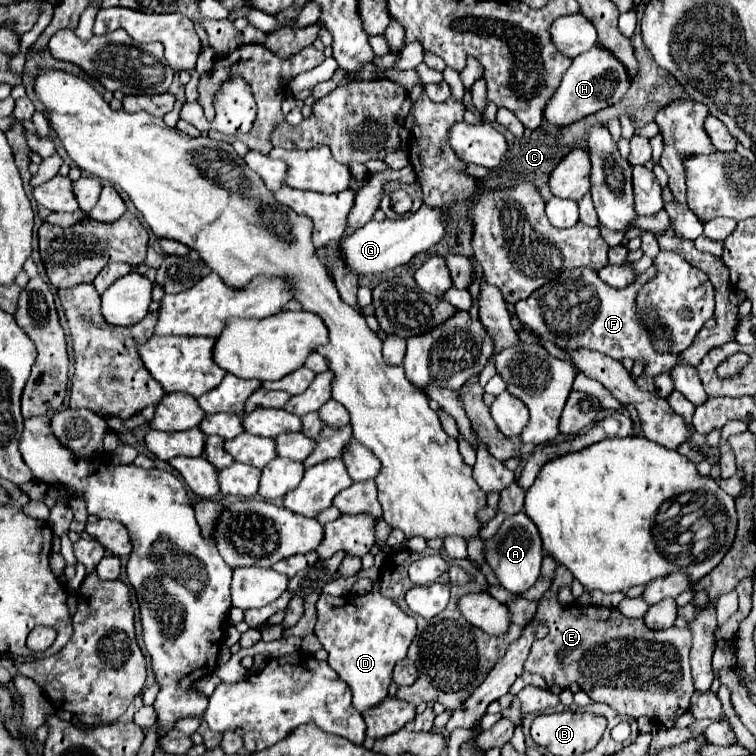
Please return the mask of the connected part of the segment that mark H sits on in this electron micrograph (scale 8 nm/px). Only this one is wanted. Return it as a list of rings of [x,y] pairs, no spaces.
[[[594,46],[588,52],[576,56],[572,60],[570,70],[566,70],[566,76],[562,78],[562,84],[558,86],[558,92],[550,98],[550,104],[546,106],[546,122],[568,126],[584,116],[596,114],[598,110],[604,110],[624,98],[628,92],[632,80],[626,70],[626,66],[606,48]]]

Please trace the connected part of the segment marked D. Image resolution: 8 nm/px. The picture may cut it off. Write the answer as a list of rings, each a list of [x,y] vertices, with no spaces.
[[[370,592],[364,596],[358,594],[346,594],[346,596],[328,596],[322,594],[316,602],[316,628],[314,634],[322,642],[324,650],[328,652],[328,664],[338,672],[340,680],[344,680],[352,688],[354,696],[354,708],[360,712],[372,710],[388,696],[388,686],[392,684],[392,668],[398,660],[406,658],[406,650],[410,642],[416,636],[416,620],[414,616],[408,616],[394,600],[384,598],[378,592]]]

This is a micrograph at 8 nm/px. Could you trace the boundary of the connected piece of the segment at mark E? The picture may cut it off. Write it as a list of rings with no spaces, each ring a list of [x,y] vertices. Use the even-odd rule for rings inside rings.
[[[558,566],[552,588],[544,594],[540,600],[538,612],[534,620],[540,620],[548,624],[548,634],[542,640],[536,640],[532,644],[530,656],[524,664],[526,672],[540,674],[550,686],[568,688],[572,682],[576,682],[586,694],[590,694],[596,702],[606,702],[612,708],[626,712],[634,718],[648,716],[650,720],[660,720],[662,726],[672,726],[674,718],[684,714],[690,704],[690,696],[694,694],[694,686],[690,680],[690,630],[680,628],[668,628],[668,630],[650,630],[642,620],[626,618],[618,612],[618,608],[598,608],[598,606],[570,606],[564,608],[556,600],[556,590],[560,586],[570,586],[574,576],[566,570],[566,566]]]

